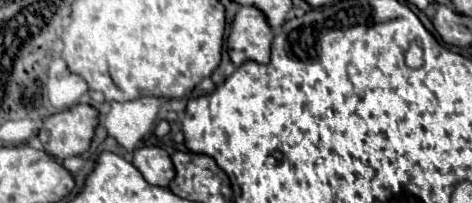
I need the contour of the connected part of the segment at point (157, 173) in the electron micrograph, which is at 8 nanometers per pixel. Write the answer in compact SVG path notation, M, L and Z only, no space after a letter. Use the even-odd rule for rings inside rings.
M139 147L133 151L133 165L141 171L141 175L157 187L167 187L175 177L175 167L171 157L161 147Z

